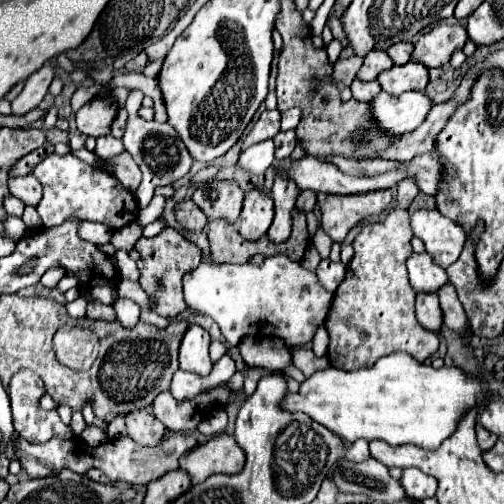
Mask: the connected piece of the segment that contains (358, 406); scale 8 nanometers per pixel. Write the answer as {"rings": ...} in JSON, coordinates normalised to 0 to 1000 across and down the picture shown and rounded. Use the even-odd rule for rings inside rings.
{"rings":[[[786,698],[758,706],[738,730],[718,730],[702,738],[651,726],[647,734],[635,734],[623,746],[607,750],[587,782],[571,778],[560,806],[571,817],[611,821],[619,833],[635,837],[639,845],[647,845],[651,853],[659,853],[663,861],[671,861],[679,873],[690,877],[722,869],[730,877],[762,873],[778,885],[825,881],[849,893],[865,893],[877,881],[877,873],[885,873],[909,849],[909,837],[948,802],[960,778],[960,762],[968,758],[960,758],[956,746],[937,746],[909,726],[861,730],[821,714],[813,702]]]}

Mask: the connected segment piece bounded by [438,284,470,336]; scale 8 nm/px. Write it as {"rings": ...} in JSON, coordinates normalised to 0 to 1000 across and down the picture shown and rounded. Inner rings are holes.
{"rings":[[[885,563],[885,571],[873,571],[869,587],[873,587],[877,619],[881,619],[881,647],[901,655],[909,667],[925,663],[933,651],[933,639],[929,639],[921,611],[917,611],[917,599],[909,595],[905,571],[897,563]]]}

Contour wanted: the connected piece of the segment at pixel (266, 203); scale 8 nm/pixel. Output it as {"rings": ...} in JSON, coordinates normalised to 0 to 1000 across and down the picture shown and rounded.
{"rings":[[[496,377],[484,389],[484,409],[476,425],[472,460],[484,476],[508,480],[516,468],[524,468],[540,444],[544,433],[544,405],[536,385],[520,385],[512,377]]]}

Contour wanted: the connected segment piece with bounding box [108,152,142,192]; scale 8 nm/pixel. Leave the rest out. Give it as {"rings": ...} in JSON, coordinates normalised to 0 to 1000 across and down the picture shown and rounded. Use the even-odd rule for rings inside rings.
{"rings":[[[246,302],[246,306],[230,310],[230,313],[218,313],[214,321],[226,329],[226,349],[230,349],[258,381],[266,381],[266,377],[274,373],[278,357],[282,357],[282,341],[278,341],[274,325],[266,321],[266,313],[262,313],[254,302]]]}

